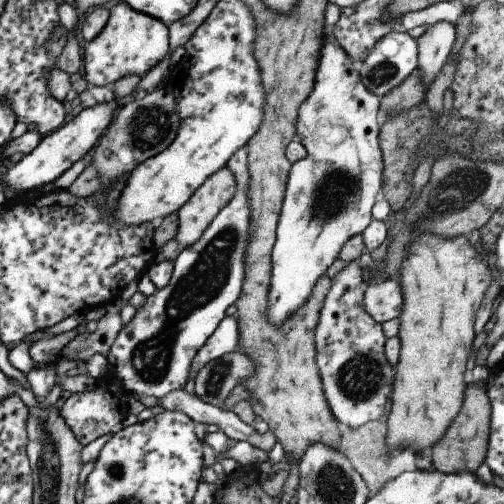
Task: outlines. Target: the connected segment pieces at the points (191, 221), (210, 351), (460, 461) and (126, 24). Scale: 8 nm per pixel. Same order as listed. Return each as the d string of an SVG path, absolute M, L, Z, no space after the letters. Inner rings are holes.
M227 166L211 174L178 210L179 225L175 238L180 248L194 244L214 217L232 200L237 178Z
M236 315L224 317L218 324L212 336L198 350L198 354L190 363L189 378L195 379L199 370L207 365L212 359L216 360L223 354L234 352L239 346L240 331Z
M483 382L467 385L460 412L444 431L442 438L431 446L431 462L434 469L446 474L460 471L476 474L477 468L485 462L491 431L491 404L487 390L487 385Z
M120 2L109 10L106 26L84 50L84 78L95 87L112 87L125 76L144 76L168 54L168 49L169 27L166 23Z

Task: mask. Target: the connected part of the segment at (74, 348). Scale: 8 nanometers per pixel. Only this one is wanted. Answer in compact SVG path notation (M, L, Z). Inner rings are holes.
M120 296L108 305L105 315L97 320L97 329L94 332L84 331L71 340L62 350L62 358L86 362L94 353L107 356L114 339L123 327L120 310L126 304Z

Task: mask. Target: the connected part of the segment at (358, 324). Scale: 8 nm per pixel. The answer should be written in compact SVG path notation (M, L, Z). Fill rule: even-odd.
M363 259L349 262L331 279L315 330L316 364L326 400L335 418L352 428L378 420L385 413L396 375L385 355L387 338L382 325L363 307L364 265Z

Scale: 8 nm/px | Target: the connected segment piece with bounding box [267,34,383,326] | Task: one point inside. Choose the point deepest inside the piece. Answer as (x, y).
(329, 196)

